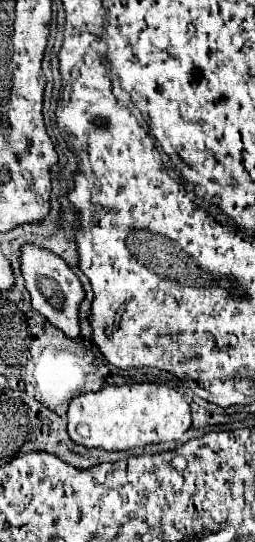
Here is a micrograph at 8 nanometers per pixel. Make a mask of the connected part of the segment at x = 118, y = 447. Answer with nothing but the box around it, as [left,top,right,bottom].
[67,385,191,451]

